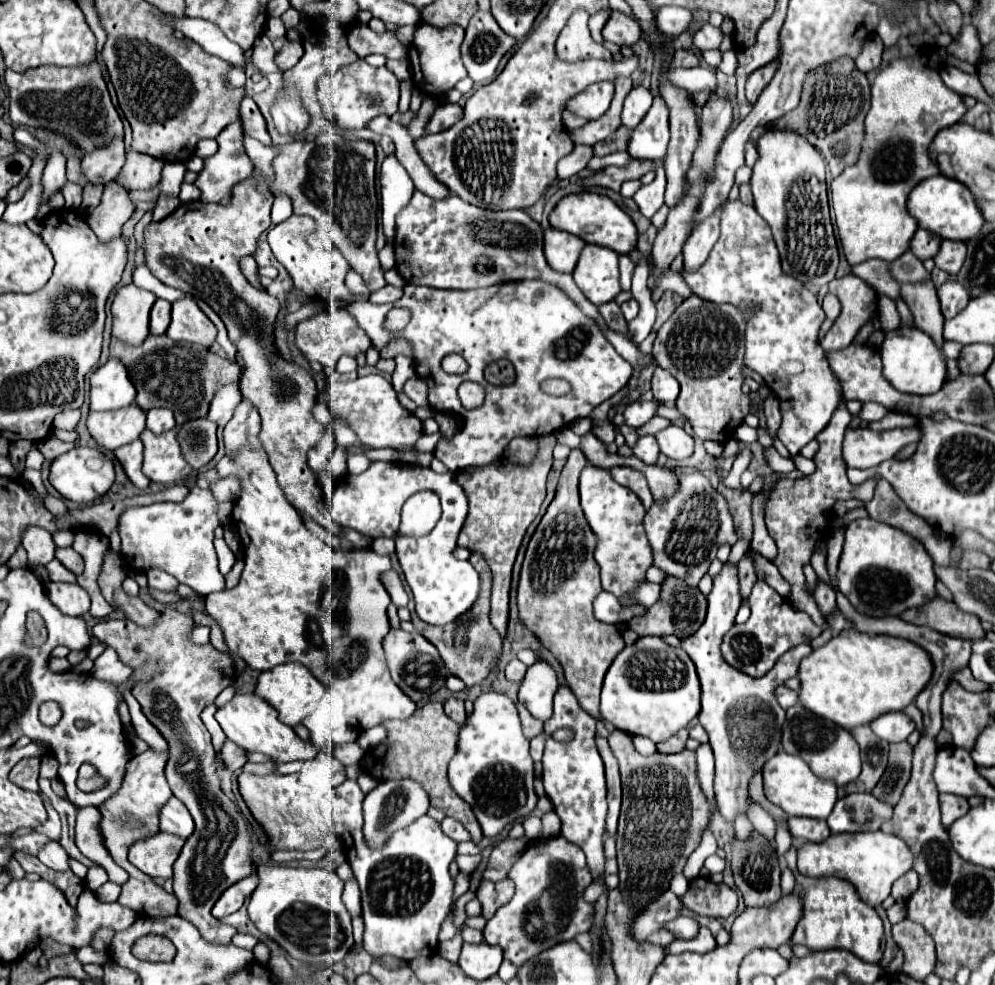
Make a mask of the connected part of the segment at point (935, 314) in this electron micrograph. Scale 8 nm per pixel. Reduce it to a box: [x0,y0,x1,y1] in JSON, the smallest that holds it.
[900,280,944,348]

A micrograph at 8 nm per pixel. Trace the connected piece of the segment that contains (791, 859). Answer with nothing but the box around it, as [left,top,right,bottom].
[786,846,884,964]

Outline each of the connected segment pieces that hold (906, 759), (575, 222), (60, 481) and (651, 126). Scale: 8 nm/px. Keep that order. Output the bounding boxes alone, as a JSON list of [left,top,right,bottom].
[[872,742,912,804],[550,192,638,254],[50,448,114,502],[628,98,668,160]]

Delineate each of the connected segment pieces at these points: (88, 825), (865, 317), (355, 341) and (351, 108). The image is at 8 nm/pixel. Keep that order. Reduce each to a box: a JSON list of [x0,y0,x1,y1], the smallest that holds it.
[[76,806,128,884],[820,274,876,352],[296,310,371,366],[324,58,400,130]]

